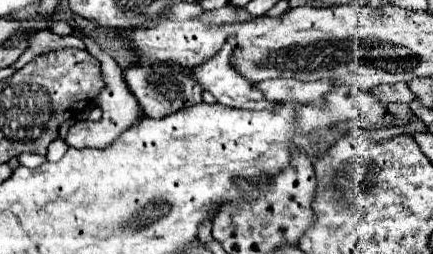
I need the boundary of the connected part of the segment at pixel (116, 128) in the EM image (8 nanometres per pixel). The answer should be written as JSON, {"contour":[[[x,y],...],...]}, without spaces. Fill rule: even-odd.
{"contour":[[[73,31],[71,35],[82,39],[87,46],[87,51],[101,61],[101,69],[103,69],[103,79],[107,81],[107,87],[103,89],[103,93],[99,93],[99,97],[95,99],[95,105],[99,105],[103,109],[103,117],[99,121],[75,121],[69,129],[69,135],[67,135],[67,145],[71,147],[107,147],[111,145],[123,131],[127,131],[135,121],[139,121],[143,117],[143,109],[139,105],[139,101],[133,97],[133,93],[125,87],[125,81],[123,81],[123,71],[121,67],[117,67],[117,61],[107,55],[97,43],[93,37],[85,35],[83,31]]]}

